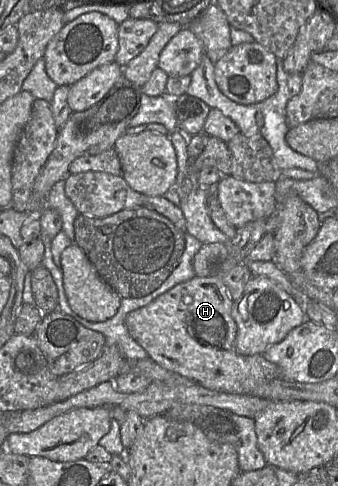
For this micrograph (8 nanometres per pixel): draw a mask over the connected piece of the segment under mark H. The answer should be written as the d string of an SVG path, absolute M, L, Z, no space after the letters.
M267 219L250 222L236 228L237 233L228 244L227 255L217 268L217 271L207 277L197 277L182 282L148 305L130 312L125 325L133 338L148 354L148 357L162 368L184 376L200 386L217 392L250 395L253 387L259 383L281 378L277 365L268 361L263 354L245 356L236 352L235 340L237 326L232 318L233 300L230 298L221 277L237 264L245 264L248 253L266 234Z

